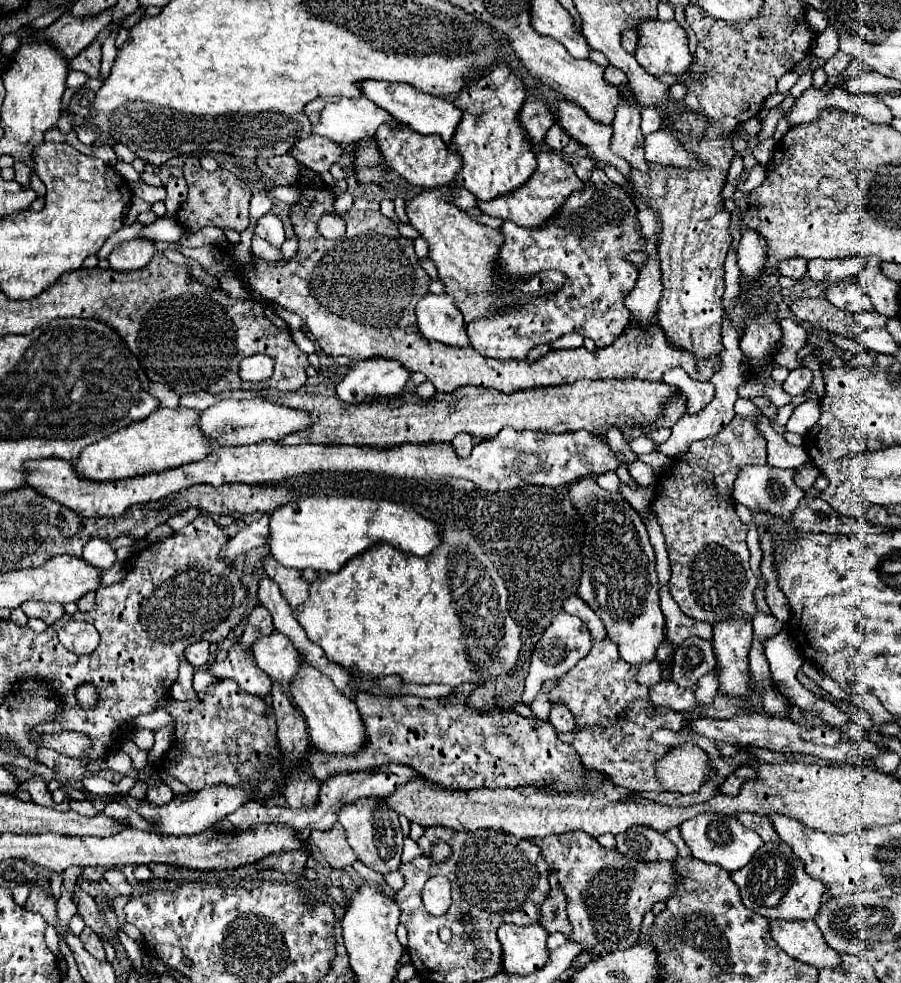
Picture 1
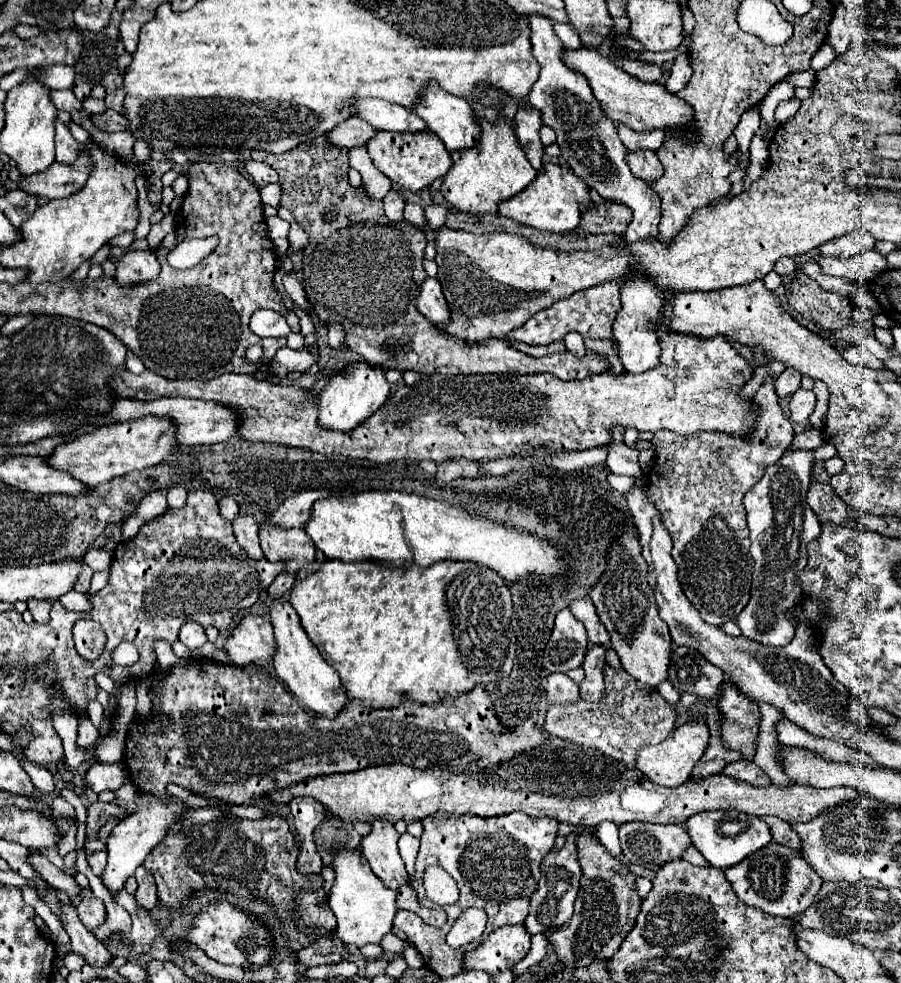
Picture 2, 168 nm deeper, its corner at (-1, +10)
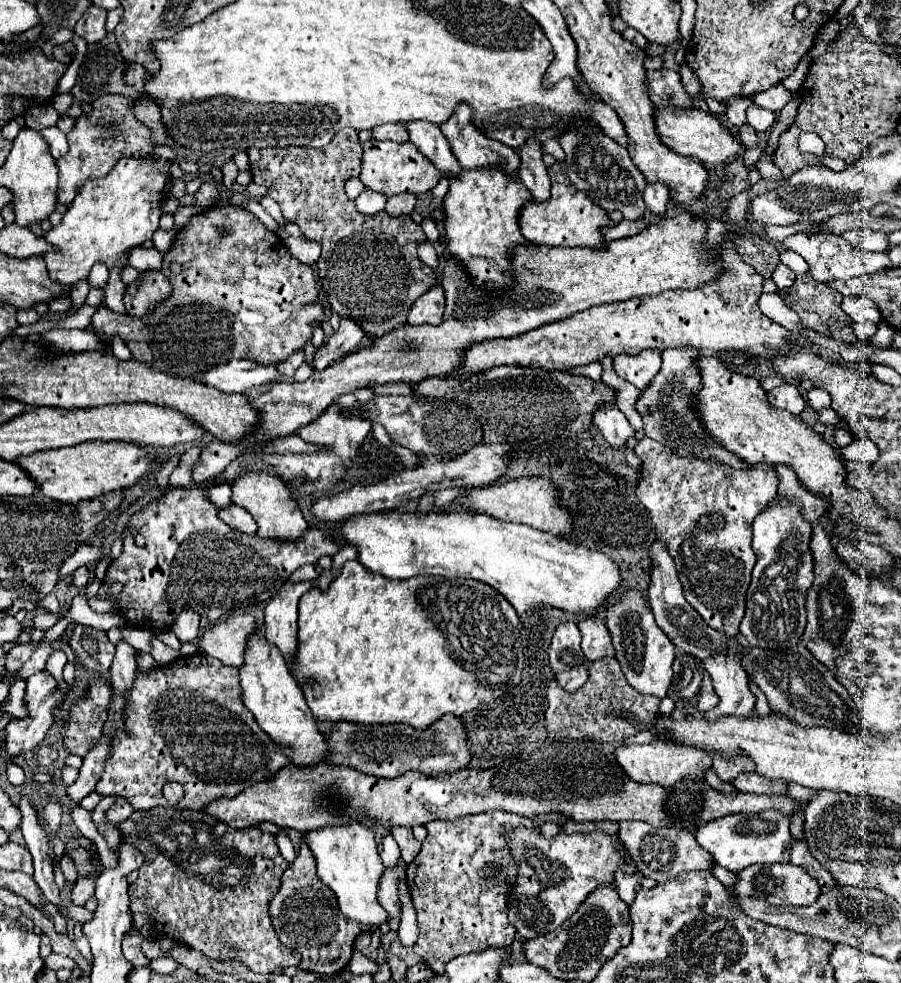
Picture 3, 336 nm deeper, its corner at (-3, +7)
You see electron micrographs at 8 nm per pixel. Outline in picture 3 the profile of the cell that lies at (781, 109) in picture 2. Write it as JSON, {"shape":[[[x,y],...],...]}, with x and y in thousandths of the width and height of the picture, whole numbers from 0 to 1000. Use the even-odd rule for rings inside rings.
{"shape":[[[862,84],[860,89],[853,89],[851,93],[845,93],[842,97],[836,97],[836,105],[840,105],[847,111],[853,111],[858,115],[865,115],[878,101],[880,101],[880,95],[869,91],[867,84]]]}

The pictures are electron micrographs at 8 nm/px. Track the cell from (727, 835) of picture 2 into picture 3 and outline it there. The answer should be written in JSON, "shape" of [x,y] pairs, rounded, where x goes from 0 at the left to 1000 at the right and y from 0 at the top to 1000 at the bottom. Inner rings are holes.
{"shape":[[[867,825],[849,827],[818,827],[794,833],[771,847],[774,858],[787,866],[796,880],[805,882],[811,888],[820,888],[831,880],[851,880],[851,878],[873,878],[878,870],[880,851],[876,847],[876,831]]]}

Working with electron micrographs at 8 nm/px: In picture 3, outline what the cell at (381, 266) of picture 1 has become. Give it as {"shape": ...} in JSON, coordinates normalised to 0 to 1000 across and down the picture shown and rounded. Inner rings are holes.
{"shape":[[[394,131],[376,133],[370,143],[358,152],[347,150],[303,150],[303,152],[279,152],[276,174],[281,186],[296,190],[296,198],[312,209],[316,223],[330,227],[341,243],[356,247],[356,261],[352,266],[354,286],[363,300],[370,318],[390,322],[396,327],[407,343],[425,343],[427,339],[447,333],[452,327],[454,312],[476,296],[483,288],[483,276],[465,266],[463,251],[474,243],[467,229],[454,219],[434,221],[427,215],[418,219],[403,219],[394,213],[394,207],[383,198],[383,184],[398,179],[401,172],[401,145]]]}

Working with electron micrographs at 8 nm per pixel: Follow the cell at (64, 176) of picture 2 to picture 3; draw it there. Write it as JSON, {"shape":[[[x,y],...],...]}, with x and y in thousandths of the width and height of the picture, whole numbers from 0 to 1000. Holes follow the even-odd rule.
{"shape":[[[112,97],[101,105],[101,115],[92,115],[85,123],[83,129],[74,135],[77,141],[77,154],[68,162],[63,162],[65,170],[65,207],[77,209],[85,194],[92,190],[94,184],[99,182],[110,182],[128,170],[128,164],[137,160],[165,160],[170,158],[172,143],[168,141],[168,133],[163,127],[159,127],[150,117],[148,117],[148,107],[150,103],[137,97]]]}

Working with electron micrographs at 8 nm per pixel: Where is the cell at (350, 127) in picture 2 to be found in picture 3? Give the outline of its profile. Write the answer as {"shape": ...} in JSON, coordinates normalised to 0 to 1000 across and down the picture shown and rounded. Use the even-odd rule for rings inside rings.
{"shape":[[[436,125],[436,127],[421,127],[414,131],[414,139],[421,141],[421,143],[441,143],[441,145],[452,145],[454,143],[454,137],[452,137],[452,131],[450,127],[445,125]]]}

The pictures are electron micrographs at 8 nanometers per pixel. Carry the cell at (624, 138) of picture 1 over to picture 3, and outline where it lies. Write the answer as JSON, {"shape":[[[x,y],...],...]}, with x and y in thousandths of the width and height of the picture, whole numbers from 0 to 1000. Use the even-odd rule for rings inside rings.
{"shape":[[[718,186],[716,192],[716,209],[727,221],[738,221],[745,215],[743,192],[736,186]]]}

